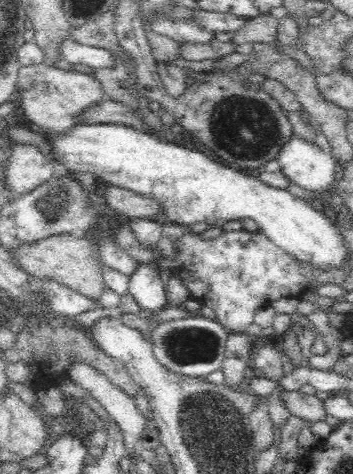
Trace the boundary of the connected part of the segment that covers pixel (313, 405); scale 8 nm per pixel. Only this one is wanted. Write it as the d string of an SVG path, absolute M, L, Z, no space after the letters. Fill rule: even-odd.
M282 391L279 396L281 403L292 416L298 416L305 421L318 422L325 419L326 411L317 394L308 395L300 391Z

